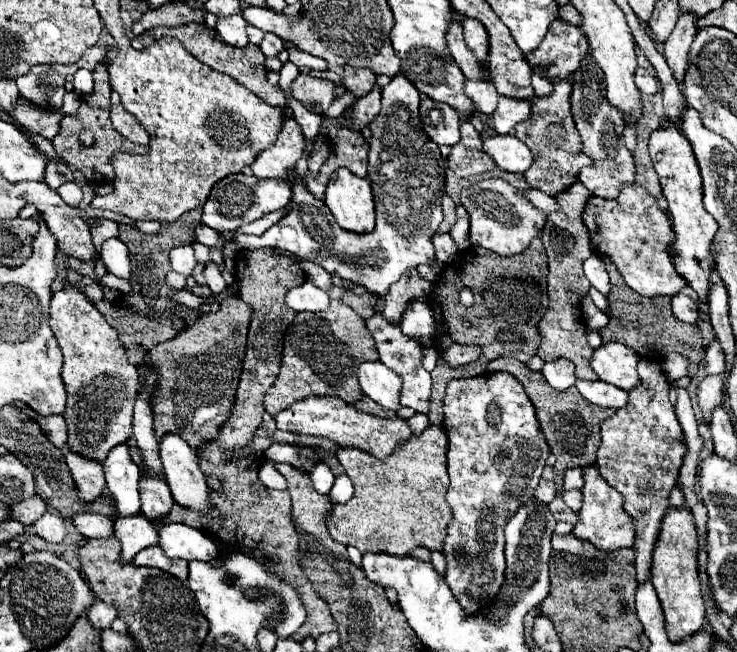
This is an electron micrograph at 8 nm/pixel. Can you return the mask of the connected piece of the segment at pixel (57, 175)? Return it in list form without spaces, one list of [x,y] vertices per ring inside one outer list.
[[[60,160],[48,162],[48,166],[46,166],[46,184],[52,190],[58,190],[62,184],[66,184],[70,180],[74,180],[74,174],[64,162],[60,162]]]

